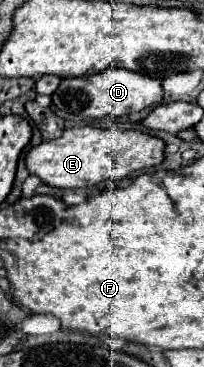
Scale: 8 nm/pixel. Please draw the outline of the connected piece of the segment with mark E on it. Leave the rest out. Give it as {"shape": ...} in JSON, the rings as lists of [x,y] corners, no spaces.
{"shape":[[[74,127],[64,129],[58,139],[42,141],[24,157],[30,175],[36,175],[42,183],[62,189],[90,187],[100,181],[120,181],[128,173],[148,169],[164,159],[164,143],[158,137],[150,137],[138,131],[118,131],[116,127]]]}

